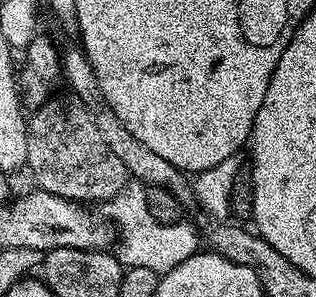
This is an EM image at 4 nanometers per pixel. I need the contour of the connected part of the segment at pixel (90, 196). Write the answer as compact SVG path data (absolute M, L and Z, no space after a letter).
M51 97L42 107L36 108L28 116L25 124L27 139L25 162L27 170L29 169L30 173L33 174L33 179L37 182L34 184L42 191L58 195L64 199L71 199L80 205L104 204L125 190L127 180L130 178L129 170L123 165L123 161L119 161L119 157L115 157L115 153L111 153L111 149L107 149L99 129L95 129L95 123L91 121L91 117L80 99L76 97L57 98Z

